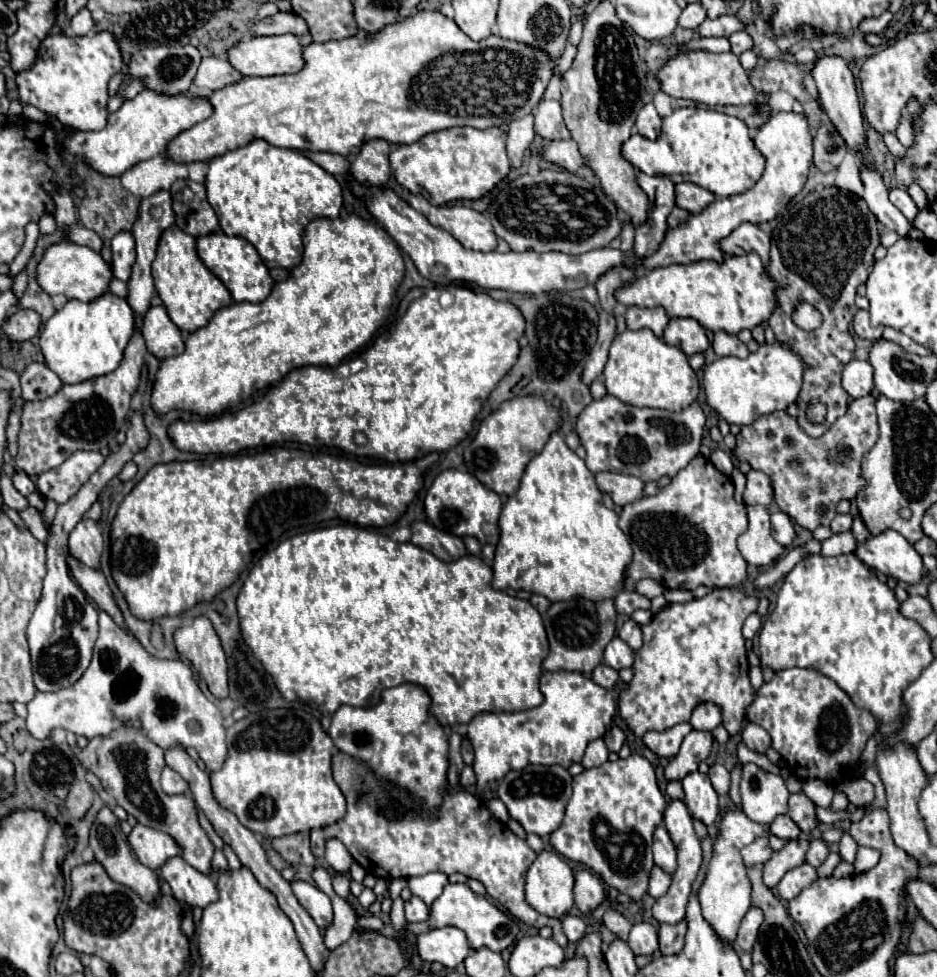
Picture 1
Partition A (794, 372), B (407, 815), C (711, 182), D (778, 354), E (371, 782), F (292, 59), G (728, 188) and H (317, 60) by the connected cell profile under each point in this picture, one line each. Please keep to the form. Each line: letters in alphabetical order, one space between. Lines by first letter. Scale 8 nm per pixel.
A D
B E
C G
F
H

